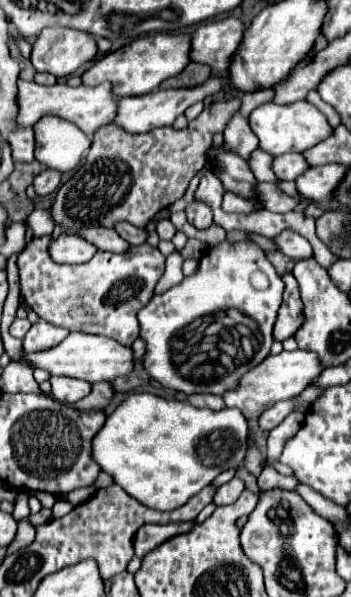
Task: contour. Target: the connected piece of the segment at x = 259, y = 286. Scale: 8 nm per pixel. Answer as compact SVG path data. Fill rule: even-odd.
M228 241L220 243L216 249L208 249L200 259L200 267L194 275L184 277L180 285L170 287L162 295L154 295L146 307L138 313L140 323L140 337L146 343L144 353L144 369L146 373L162 383L168 389L182 391L186 395L194 393L214 393L224 395L226 391L238 387L242 375L262 363L274 341L272 327L276 321L276 313L282 303L284 281L276 273L274 265L266 259L264 251L256 243L236 243L230 245ZM236 309L242 315L252 317L258 323L260 331L260 345L258 351L252 355L252 365L236 365L234 357L228 357L212 347L212 357L206 355L204 365L182 365L182 349L186 359L186 327L206 315L216 315L218 311Z

